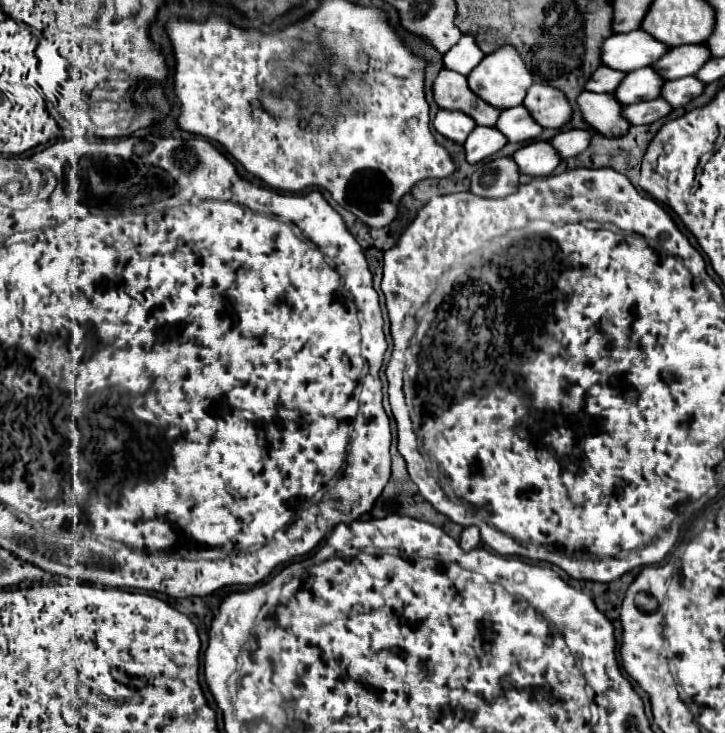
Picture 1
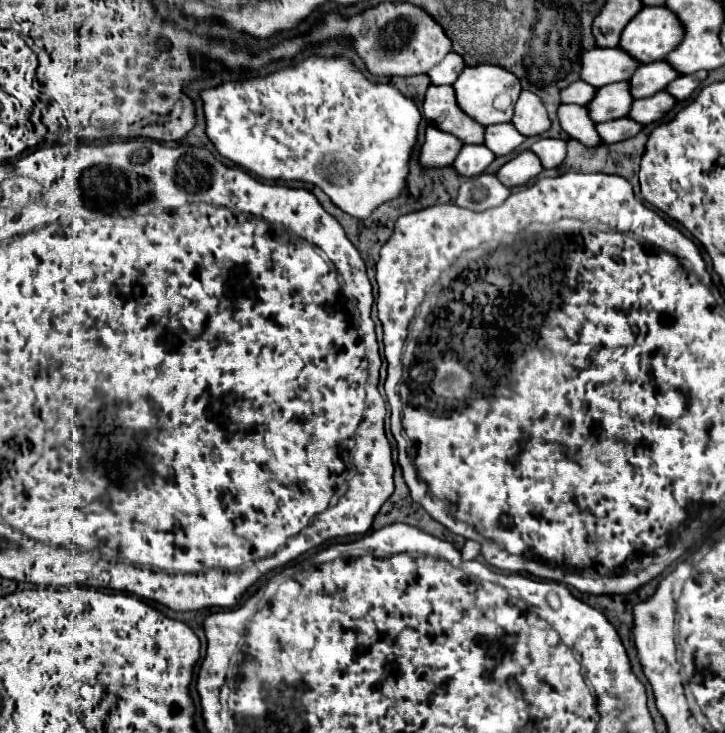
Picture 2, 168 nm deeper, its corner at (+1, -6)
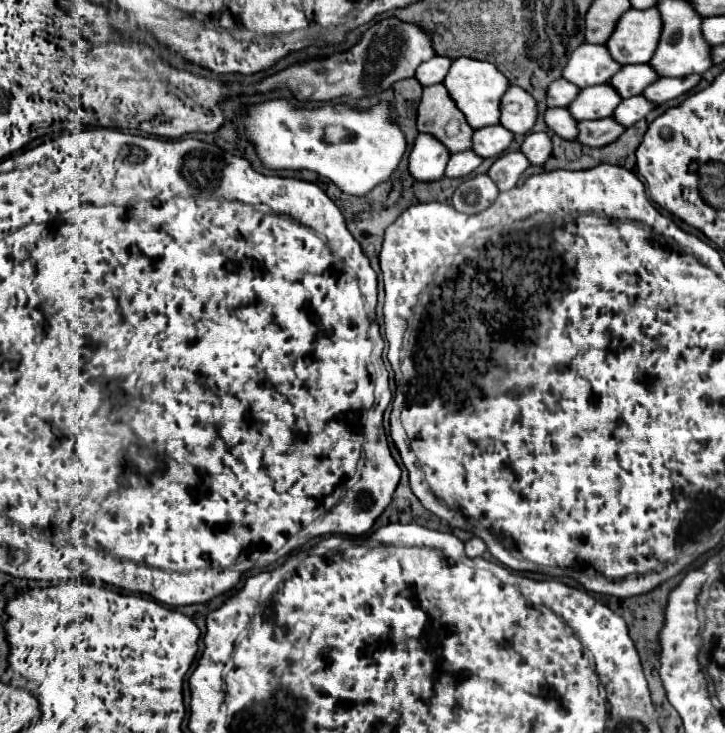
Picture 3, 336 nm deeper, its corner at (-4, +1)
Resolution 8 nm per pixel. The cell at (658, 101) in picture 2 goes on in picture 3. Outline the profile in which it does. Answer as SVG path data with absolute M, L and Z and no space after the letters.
M635 95L635 97L629 97L629 99L623 99L621 105L617 107L617 113L613 113L613 117L625 125L625 127L631 127L635 125L637 121L645 119L647 113L651 113L657 105L653 101L649 101L645 95Z

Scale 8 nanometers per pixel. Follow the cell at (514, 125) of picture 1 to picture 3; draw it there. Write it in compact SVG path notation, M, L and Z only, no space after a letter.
M491 125L491 127L477 129L473 135L473 151L481 155L483 159L497 157L511 145L513 137L515 135L503 125Z

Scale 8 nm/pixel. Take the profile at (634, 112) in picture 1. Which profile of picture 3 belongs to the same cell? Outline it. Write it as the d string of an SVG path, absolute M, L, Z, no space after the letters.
M613 117L581 121L577 141L585 143L589 147L603 147L603 145L609 145L611 141L615 141L623 133L625 133L625 127L621 123L617 123Z

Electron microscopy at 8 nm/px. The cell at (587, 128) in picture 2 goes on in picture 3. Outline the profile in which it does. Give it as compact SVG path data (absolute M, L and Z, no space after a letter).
M551 107L545 113L545 123L559 135L565 139L577 139L579 135L579 127L575 117L571 115L571 111L567 107Z

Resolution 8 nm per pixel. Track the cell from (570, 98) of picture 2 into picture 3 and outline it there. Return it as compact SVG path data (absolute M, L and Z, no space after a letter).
M557 79L553 81L553 85L549 85L549 93L547 93L547 105L549 107L569 107L575 97L579 95L579 87L573 85L567 79Z

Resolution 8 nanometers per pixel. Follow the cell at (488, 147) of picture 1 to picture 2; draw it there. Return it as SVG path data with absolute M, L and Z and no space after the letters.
M468 144L460 148L452 166L460 176L472 178L472 176L480 176L490 166L492 160L494 160L494 154L484 144L480 146Z

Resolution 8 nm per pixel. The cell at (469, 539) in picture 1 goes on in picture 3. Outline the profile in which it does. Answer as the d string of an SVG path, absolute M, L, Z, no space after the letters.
M471 537L469 541L465 541L465 553L467 553L469 557L479 557L479 555L483 555L485 549L487 549L487 547L485 547L483 539L479 539L479 537Z

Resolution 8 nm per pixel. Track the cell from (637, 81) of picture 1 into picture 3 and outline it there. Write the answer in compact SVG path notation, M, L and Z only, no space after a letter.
M603 83L597 87L581 89L577 101L573 101L569 111L577 121L603 119L603 117L611 117L619 103L621 103L621 95L617 93L617 89L613 89L613 85L609 83Z

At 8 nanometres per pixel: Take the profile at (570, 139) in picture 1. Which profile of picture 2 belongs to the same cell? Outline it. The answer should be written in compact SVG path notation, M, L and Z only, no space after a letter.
M542 138L530 146L530 150L540 158L544 168L556 168L566 158L566 142L554 138Z

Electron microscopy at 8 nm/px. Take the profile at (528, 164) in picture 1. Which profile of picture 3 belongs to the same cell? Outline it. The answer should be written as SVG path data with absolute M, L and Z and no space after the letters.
M521 151L505 153L505 155L501 155L501 157L493 163L493 167L487 171L487 175L495 181L495 185L497 185L501 191L509 191L509 189L513 189L513 187L519 183L523 171L525 171L529 165L531 165L529 159L527 159Z

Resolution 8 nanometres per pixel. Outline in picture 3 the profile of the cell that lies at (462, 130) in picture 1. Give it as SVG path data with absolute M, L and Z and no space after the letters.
M419 133L409 155L409 171L417 181L437 181L445 175L449 163L449 149L429 133Z

